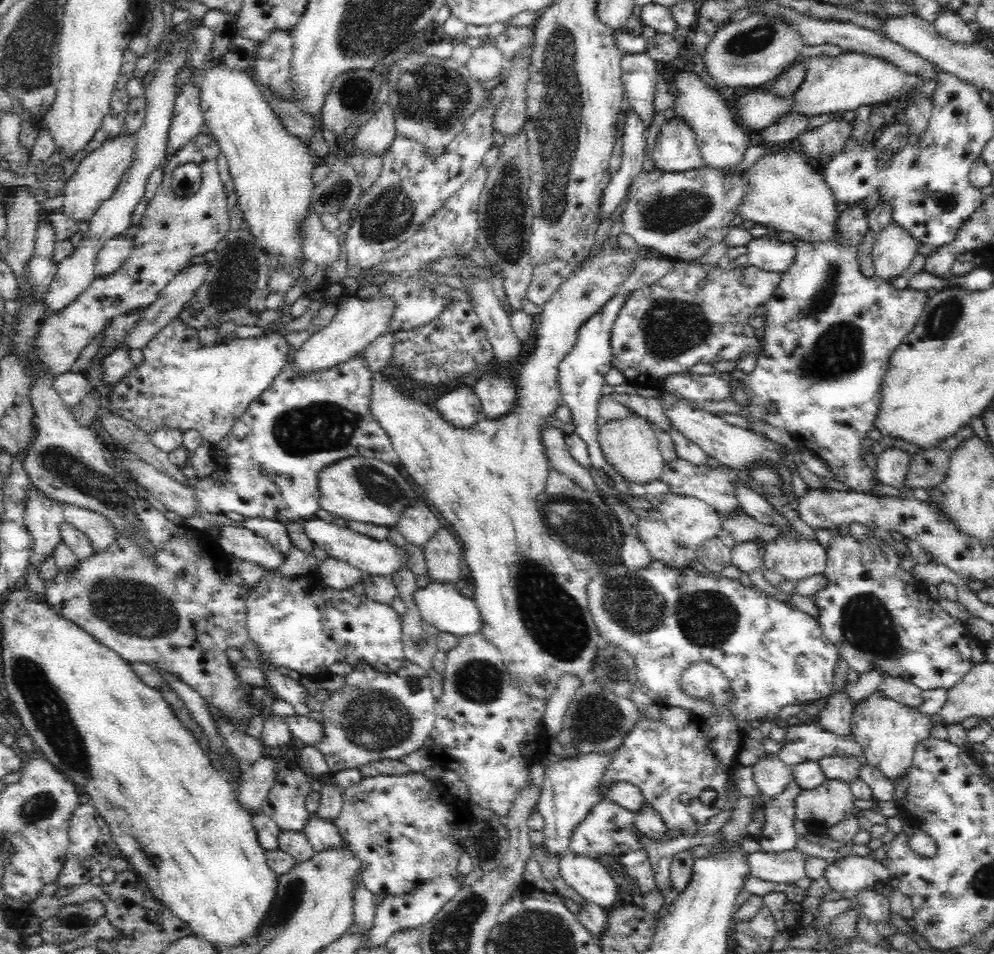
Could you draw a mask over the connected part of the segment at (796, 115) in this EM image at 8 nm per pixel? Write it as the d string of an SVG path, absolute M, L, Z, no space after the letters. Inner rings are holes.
M790 110L790 112L782 113L770 126L762 130L763 140L770 142L771 145L778 145L799 138L808 130L807 126L810 117L804 115L803 112Z

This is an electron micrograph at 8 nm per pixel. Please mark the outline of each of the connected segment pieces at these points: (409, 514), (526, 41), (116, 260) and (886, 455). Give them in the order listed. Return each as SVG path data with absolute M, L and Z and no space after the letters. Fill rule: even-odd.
M421 496L421 501L414 504L414 508L404 511L396 527L405 541L421 548L441 529L438 518L424 501L425 499Z
M508 26L506 31L495 39L497 50L505 62L512 62L522 54L532 54L535 46L535 33L533 26L516 27Z
M124 236L111 238L98 251L95 260L96 277L106 277L117 272L132 250L133 245Z
M888 446L876 455L878 469L874 473L875 479L880 481L881 487L892 492L901 493L903 483L909 468L912 455L898 446Z

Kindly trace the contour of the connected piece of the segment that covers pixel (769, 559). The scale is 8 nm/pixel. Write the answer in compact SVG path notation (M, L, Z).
M777 537L764 545L762 556L764 569L778 572L786 580L798 581L811 576L822 575L826 568L827 549L817 542L809 542L803 538L789 540L784 537Z

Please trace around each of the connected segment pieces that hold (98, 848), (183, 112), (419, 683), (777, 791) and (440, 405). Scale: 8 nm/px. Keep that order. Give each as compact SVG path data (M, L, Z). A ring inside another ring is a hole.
M90 802L78 804L72 812L69 826L69 847L67 855L62 864L58 876L54 878L57 888L65 888L70 891L72 888L90 883L90 879L94 876L100 876L100 873L109 867L110 861L113 859L110 855L109 848L113 843L111 832L106 821L98 815Z
M186 83L183 89L177 93L172 104L172 119L166 138L166 152L162 168L186 146L201 134L203 112L198 105L198 89L194 89L190 83Z
M405 659L402 668L392 673L362 665L345 676L345 681L342 688L330 692L328 700L322 703L322 720L318 721L322 734L314 744L308 745L308 748L314 748L324 758L331 774L382 759L401 760L424 746L424 741L433 730L434 705L437 700L430 685L433 680L425 668L408 659Z
M770 749L768 757L761 759L752 766L754 780L767 801L781 795L792 782L790 767L776 755L775 749Z
M462 386L444 393L434 409L446 425L459 431L472 429L486 419L479 398L469 386Z

